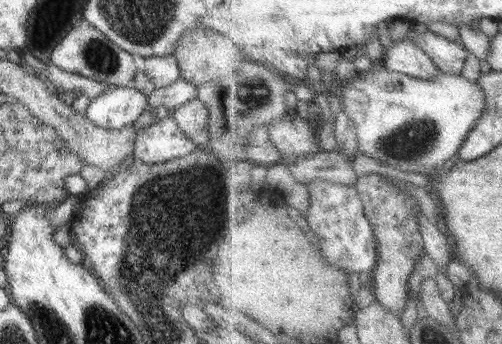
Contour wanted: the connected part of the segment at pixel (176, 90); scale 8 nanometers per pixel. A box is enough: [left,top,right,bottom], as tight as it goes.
[147,79,198,112]

